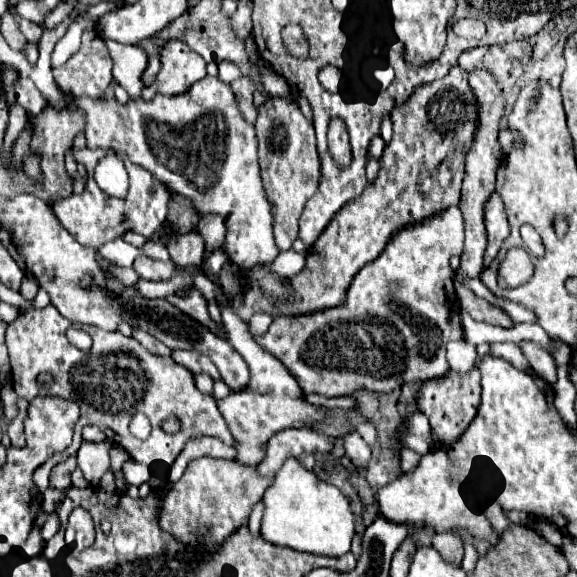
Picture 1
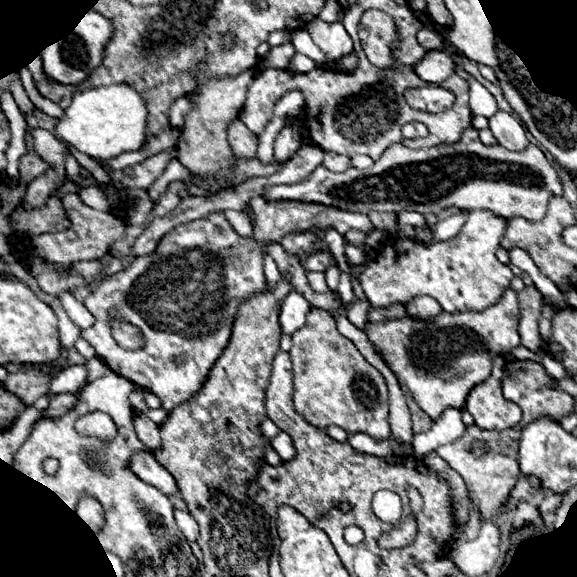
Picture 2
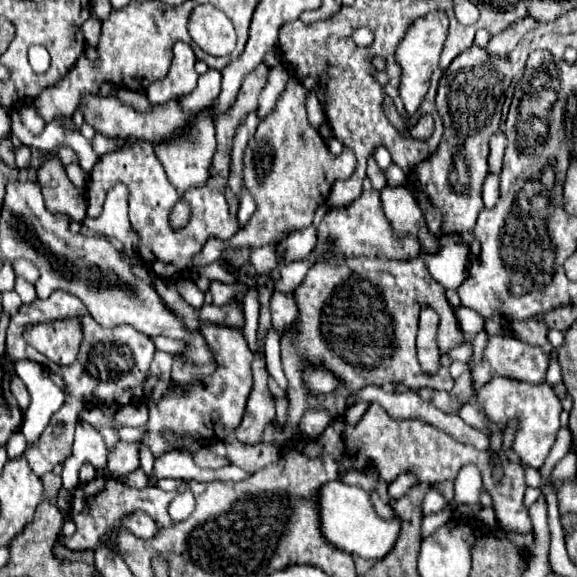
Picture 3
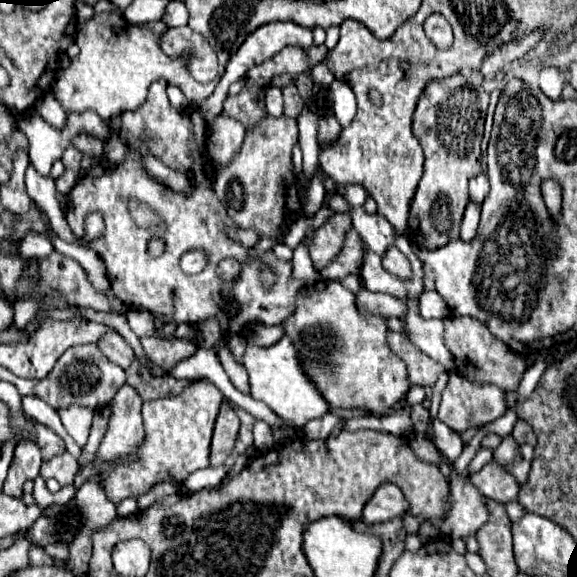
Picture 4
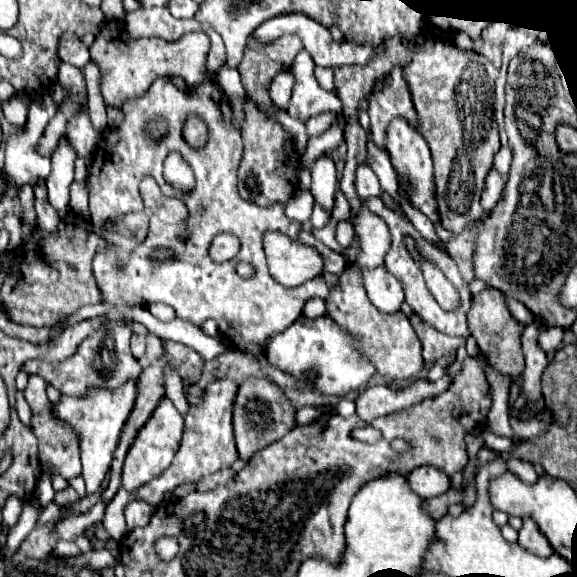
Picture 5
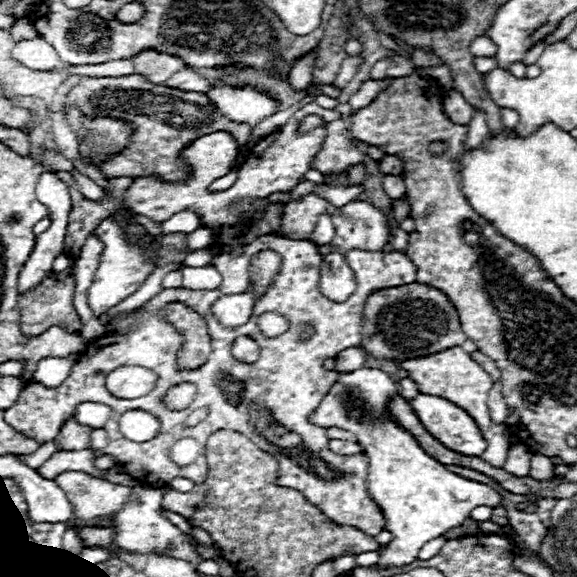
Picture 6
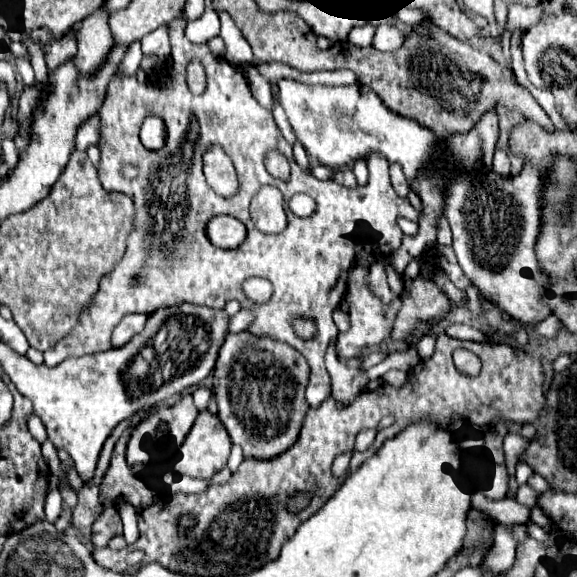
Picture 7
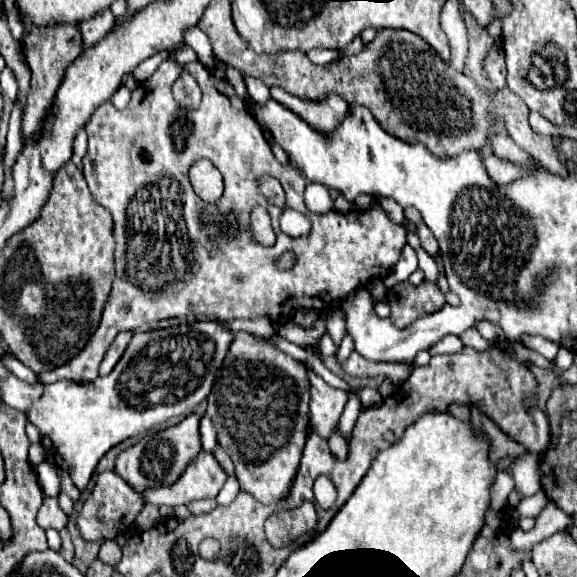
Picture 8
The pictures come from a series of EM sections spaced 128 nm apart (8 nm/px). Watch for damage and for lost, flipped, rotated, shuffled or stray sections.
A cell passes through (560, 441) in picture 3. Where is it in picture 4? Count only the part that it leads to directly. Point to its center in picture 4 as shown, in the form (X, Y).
(523, 470)

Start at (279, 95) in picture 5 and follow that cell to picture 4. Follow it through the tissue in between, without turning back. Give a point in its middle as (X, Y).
(275, 98)

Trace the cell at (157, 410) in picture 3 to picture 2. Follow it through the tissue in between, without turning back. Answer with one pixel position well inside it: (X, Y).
(181, 297)

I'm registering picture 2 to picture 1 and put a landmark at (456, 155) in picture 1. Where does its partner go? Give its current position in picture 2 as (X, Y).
(213, 499)

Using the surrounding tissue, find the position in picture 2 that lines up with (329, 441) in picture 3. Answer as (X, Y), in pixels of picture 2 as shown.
(145, 184)

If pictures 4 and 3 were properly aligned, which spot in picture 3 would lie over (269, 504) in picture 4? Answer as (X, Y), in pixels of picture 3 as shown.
(302, 477)

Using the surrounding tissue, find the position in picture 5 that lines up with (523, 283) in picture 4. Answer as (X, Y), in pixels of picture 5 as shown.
(544, 254)

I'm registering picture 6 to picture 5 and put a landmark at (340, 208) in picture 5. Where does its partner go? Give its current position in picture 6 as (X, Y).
(209, 236)

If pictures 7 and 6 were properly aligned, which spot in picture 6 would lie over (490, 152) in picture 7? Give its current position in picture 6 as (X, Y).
(168, 93)

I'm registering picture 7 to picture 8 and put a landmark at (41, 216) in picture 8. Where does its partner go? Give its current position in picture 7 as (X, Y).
(48, 196)

